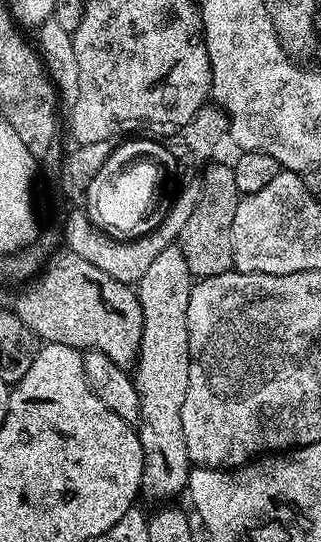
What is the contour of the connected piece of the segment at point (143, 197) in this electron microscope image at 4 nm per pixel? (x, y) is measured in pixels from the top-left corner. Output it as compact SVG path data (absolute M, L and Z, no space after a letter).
M133 140L120 142L123 144L108 154L105 164L90 179L83 193L83 209L91 223L125 239L147 235L167 214L168 204L158 203L160 198L168 198L166 192L173 167L177 165L175 156L162 142Z

